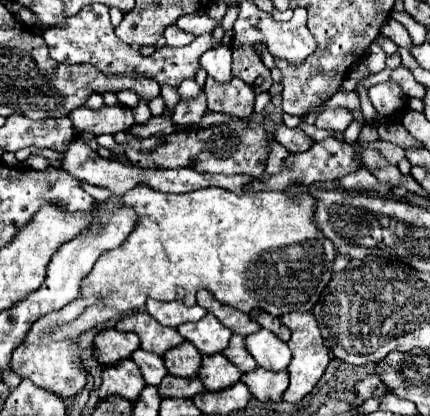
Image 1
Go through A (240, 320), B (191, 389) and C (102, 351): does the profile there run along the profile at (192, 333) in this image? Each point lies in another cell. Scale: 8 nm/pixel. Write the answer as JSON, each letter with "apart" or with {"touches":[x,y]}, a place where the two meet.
{"A":{"touches":[220,321]},"B":"apart","C":"apart"}

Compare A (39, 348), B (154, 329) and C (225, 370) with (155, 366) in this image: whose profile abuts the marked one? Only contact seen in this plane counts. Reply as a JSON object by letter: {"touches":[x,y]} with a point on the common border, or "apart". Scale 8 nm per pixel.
{"A":"apart","B":{"touches":[150,351]},"C":"apart"}

